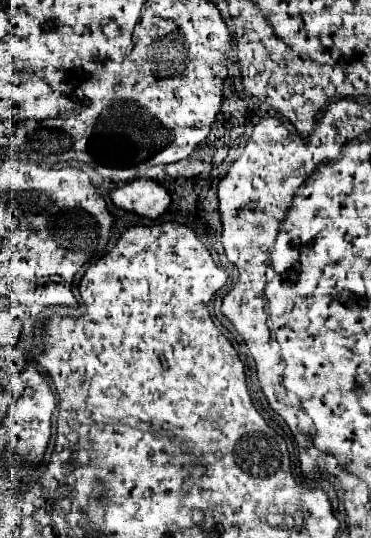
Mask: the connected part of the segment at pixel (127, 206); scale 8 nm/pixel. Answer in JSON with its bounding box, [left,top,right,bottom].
[110,178,170,218]

